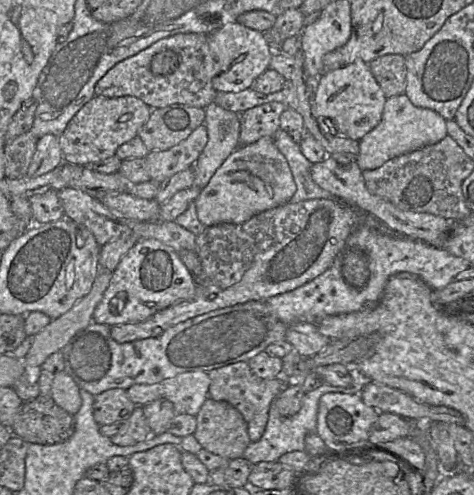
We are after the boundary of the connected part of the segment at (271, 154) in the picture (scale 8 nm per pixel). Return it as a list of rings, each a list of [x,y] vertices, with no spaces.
[[[262,137],[254,143],[239,146],[215,171],[195,199],[197,217],[206,227],[220,223],[243,223],[258,213],[290,202],[296,188],[287,160],[276,147],[273,137]]]

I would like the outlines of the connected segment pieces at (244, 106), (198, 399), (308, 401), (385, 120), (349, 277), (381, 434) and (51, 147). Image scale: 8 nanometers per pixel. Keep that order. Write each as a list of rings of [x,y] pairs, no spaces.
[[[287,81],[285,88],[272,94],[263,94],[248,88],[240,92],[218,92],[214,99],[214,103],[222,108],[238,114],[273,101],[287,105]]]
[[[183,372],[155,384],[135,384],[126,392],[136,406],[144,406],[157,399],[166,399],[173,404],[175,414],[196,416],[208,398],[210,379],[205,372]]]
[[[309,372],[301,380],[301,386],[305,392],[300,410],[293,416],[283,417],[275,409],[274,400],[270,405],[268,421],[261,438],[256,442],[250,442],[243,453],[243,458],[252,465],[260,462],[275,462],[285,453],[305,450],[305,437],[312,432],[316,432],[317,414],[320,398],[331,392],[356,393],[360,392],[360,386],[341,387],[323,384],[322,379],[314,372]]]
[[[405,93],[386,99],[379,124],[359,140],[356,162],[360,169],[372,170],[396,156],[435,144],[448,135],[446,119],[429,108],[415,106]]]
[[[345,244],[340,254],[343,258],[342,276],[344,280],[353,287],[364,287],[371,277],[369,251],[355,249]]]
[[[382,412],[372,425],[369,433],[369,443],[385,443],[397,438],[413,436],[413,421],[397,414]]]
[[[46,134],[38,139],[36,150],[28,167],[26,176],[38,177],[55,169],[63,163],[63,153],[59,136]]]

